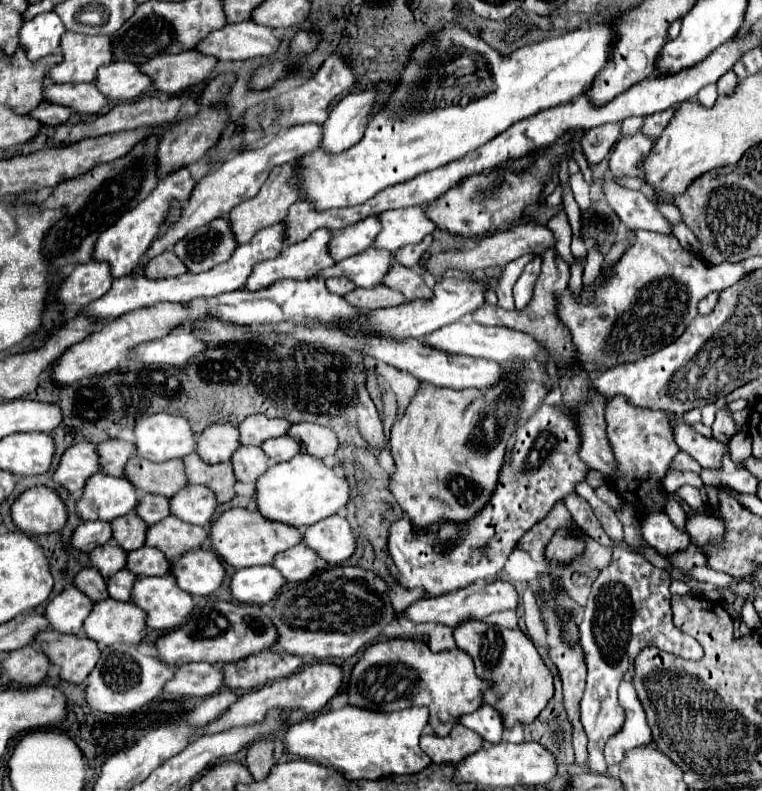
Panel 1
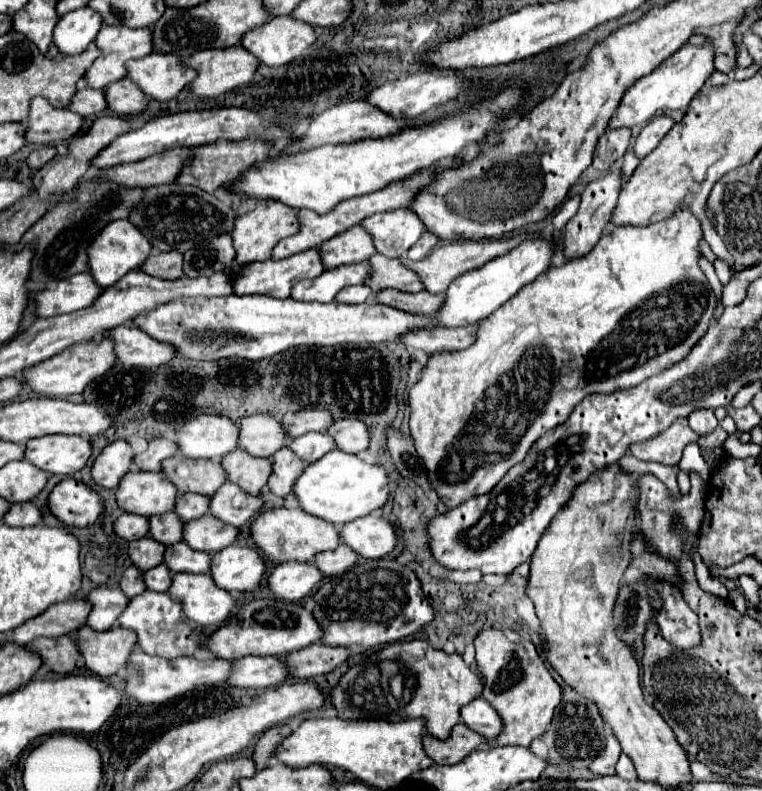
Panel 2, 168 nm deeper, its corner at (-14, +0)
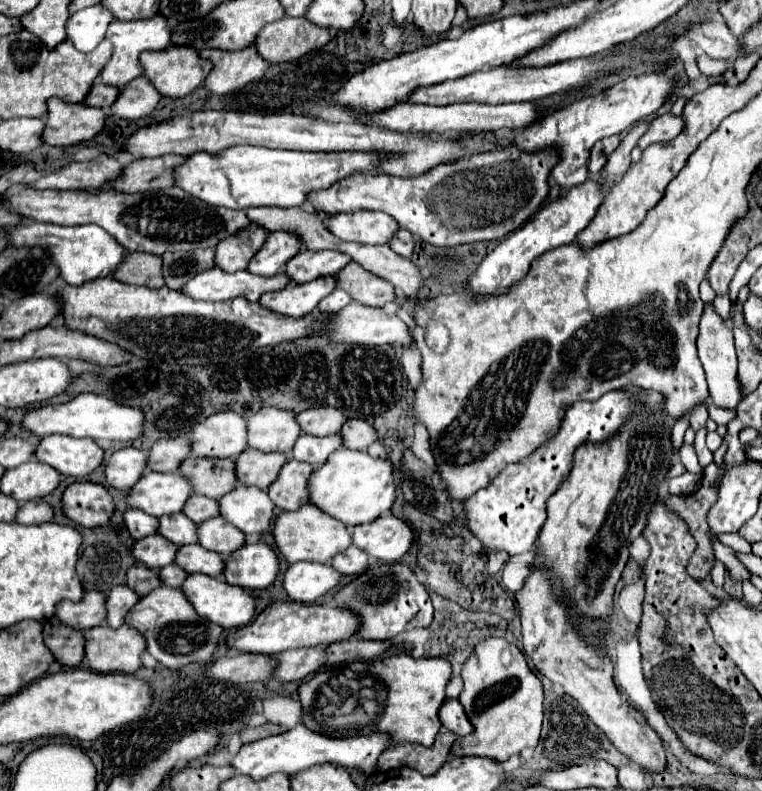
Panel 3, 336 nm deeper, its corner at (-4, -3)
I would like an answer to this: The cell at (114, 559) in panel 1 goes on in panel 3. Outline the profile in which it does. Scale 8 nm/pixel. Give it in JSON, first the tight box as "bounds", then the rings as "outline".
{"bounds":[132,535,176,569],"outline":[[[148,535],[144,539],[138,539],[132,547],[132,555],[138,563],[142,563],[148,569],[162,569],[164,565],[170,565],[176,555],[176,545],[166,541],[162,535]]]}

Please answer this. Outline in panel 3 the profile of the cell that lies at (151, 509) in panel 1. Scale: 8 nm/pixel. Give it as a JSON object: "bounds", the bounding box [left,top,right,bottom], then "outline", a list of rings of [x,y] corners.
{"bounds":[182,495,218,525],"outline":[[[192,495],[192,497],[188,497],[182,513],[190,521],[196,521],[196,525],[198,525],[198,523],[218,515],[218,501],[210,499],[210,497],[204,497],[204,495]]]}

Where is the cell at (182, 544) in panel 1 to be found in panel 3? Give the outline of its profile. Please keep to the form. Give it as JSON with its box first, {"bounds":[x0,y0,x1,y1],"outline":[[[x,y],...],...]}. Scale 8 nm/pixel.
{"bounds":[196,517,246,555],"outline":[[[212,517],[204,523],[200,523],[196,527],[196,533],[200,533],[198,537],[198,543],[208,549],[208,551],[214,551],[214,553],[220,553],[220,555],[228,555],[236,549],[240,549],[246,541],[246,535],[240,533],[240,529],[236,529],[234,525],[226,523],[222,517]]]}

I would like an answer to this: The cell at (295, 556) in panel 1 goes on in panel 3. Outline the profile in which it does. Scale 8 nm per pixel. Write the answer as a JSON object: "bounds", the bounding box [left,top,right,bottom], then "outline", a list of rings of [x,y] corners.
{"bounds":[330,545,370,575],"outline":[[[350,545],[344,553],[338,553],[338,555],[330,561],[330,565],[332,565],[338,573],[342,573],[342,575],[362,573],[362,571],[368,567],[368,563],[370,563],[368,555],[366,555],[364,551],[360,551],[360,549],[356,549],[354,545]]]}

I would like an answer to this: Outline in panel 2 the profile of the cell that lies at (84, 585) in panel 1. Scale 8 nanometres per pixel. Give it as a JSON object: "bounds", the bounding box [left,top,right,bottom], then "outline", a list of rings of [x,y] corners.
{"bounds":[120,566,146,598],"outline":[[[130,566],[130,568],[124,572],[122,580],[120,580],[120,588],[126,592],[128,598],[134,598],[134,596],[142,594],[142,592],[146,590],[146,584],[144,584],[144,572],[138,570],[136,566]]]}

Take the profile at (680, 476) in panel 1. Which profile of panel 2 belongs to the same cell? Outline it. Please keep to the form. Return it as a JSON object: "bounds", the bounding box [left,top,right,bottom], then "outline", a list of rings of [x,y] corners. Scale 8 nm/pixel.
{"bounds":[680,442,712,480],"outline":[[[690,442],[688,446],[686,446],[686,450],[684,450],[684,456],[682,456],[682,460],[680,460],[680,470],[688,470],[688,472],[698,472],[704,480],[708,480],[710,478],[710,474],[712,474],[712,466],[708,466],[706,462],[704,462],[704,458],[702,458],[702,454],[700,454],[700,446],[698,446],[698,442]]]}

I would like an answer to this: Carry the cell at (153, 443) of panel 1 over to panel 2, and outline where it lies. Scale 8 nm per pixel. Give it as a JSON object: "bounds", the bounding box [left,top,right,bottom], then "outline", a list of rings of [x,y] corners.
{"bounds":[178,414,240,460],"outline":[[[200,414],[178,432],[178,448],[186,458],[222,460],[238,448],[240,424],[218,414]]]}

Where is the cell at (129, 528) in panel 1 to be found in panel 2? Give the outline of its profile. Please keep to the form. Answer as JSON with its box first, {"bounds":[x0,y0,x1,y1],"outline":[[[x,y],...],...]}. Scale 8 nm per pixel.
{"bounds":[150,512,184,546],"outline":[[[176,512],[150,518],[150,536],[166,546],[182,540],[182,528],[184,528],[184,522],[178,518]]]}

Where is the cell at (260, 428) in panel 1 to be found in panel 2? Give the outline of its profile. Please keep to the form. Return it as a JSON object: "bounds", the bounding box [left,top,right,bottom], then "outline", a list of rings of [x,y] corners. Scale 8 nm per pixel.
{"bounds":[282,410,334,438],"outline":[[[300,410],[284,414],[282,420],[286,422],[286,430],[290,430],[290,438],[306,432],[326,432],[334,424],[334,416],[328,410]]]}

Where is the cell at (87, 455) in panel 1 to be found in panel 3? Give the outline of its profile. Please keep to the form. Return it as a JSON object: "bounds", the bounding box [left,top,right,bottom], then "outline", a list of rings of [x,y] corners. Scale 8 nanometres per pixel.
{"bounds":[104,447,148,491],"outline":[[[136,447],[114,451],[110,461],[104,465],[106,481],[120,491],[128,491],[144,475],[146,457],[148,455]]]}

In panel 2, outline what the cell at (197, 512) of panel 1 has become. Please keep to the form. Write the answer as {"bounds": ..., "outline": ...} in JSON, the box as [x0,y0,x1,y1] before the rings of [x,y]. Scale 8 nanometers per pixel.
{"bounds":[210,482,264,528],"outline":[[[226,482],[210,500],[212,516],[236,528],[242,528],[254,520],[262,512],[262,506],[264,500],[260,496],[252,496],[232,482]]]}

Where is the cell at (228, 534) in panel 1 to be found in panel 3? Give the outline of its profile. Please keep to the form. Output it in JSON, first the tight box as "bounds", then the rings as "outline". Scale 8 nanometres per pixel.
{"bounds":[272,503,352,563],"outline":[[[308,503],[296,511],[280,513],[276,517],[272,537],[274,537],[274,543],[278,547],[278,553],[288,563],[296,563],[296,561],[328,563],[336,553],[342,553],[352,543],[350,529],[344,523],[332,519],[330,515],[324,515],[318,507],[312,507]]]}

